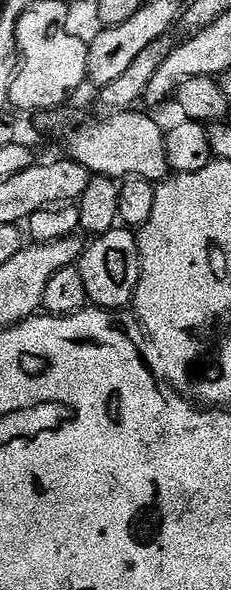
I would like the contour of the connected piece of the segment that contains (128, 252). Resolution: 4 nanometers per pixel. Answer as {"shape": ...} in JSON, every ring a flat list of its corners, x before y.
{"shape":[[114,228,92,237,77,259,85,292,96,307,104,310,123,310,132,305,139,286,139,240,130,229]]}

